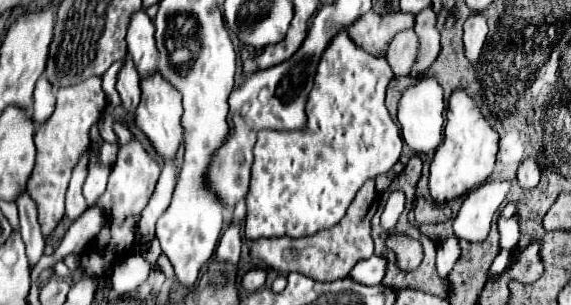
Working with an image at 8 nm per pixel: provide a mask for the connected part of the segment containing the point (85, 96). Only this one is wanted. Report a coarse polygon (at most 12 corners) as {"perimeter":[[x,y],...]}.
{"perimeter":[[101,83],[59,89],[35,133],[27,189],[49,235],[89,131],[107,105]]}

